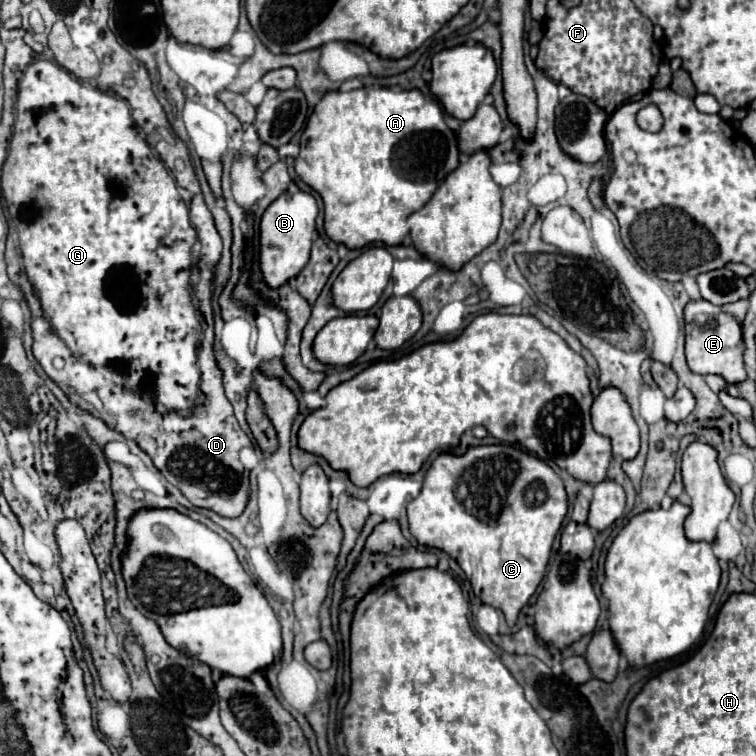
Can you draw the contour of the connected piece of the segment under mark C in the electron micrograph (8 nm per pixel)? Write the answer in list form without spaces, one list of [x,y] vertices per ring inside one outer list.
[[[483,444],[469,446],[461,456],[441,452],[425,474],[421,494],[409,502],[407,516],[409,530],[417,542],[445,550],[455,558],[481,602],[501,610],[507,624],[513,626],[519,610],[545,576],[553,540],[567,516],[567,494],[563,480],[537,456],[511,444]]]

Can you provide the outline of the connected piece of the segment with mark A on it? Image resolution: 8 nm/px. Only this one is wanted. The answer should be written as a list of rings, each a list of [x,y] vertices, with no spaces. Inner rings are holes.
[[[357,88],[351,92],[327,92],[315,106],[301,134],[301,154],[295,172],[323,198],[325,234],[351,250],[373,242],[401,244],[409,234],[407,218],[419,210],[439,184],[459,166],[457,138],[443,120],[439,104],[427,102],[419,90]]]

